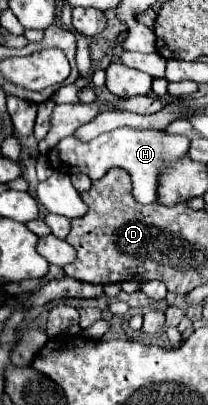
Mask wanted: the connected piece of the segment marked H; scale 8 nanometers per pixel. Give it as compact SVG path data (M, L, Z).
M121 126L111 132L103 132L97 138L89 142L79 142L75 136L63 138L55 150L49 152L49 162L59 172L85 172L91 180L103 178L111 168L119 166L131 174L133 182L133 196L139 204L151 204L159 198L159 176L165 168L173 166L177 160L181 160L189 150L189 136L185 134L169 134L165 130L153 130L153 128L131 128Z

